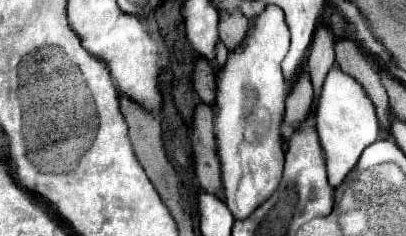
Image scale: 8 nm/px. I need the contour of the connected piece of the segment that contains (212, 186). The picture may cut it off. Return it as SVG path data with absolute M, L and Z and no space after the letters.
M196 102L194 120L192 120L192 156L198 184L208 192L218 194L222 188L220 182L220 166L214 150L214 134L212 134L212 108Z

